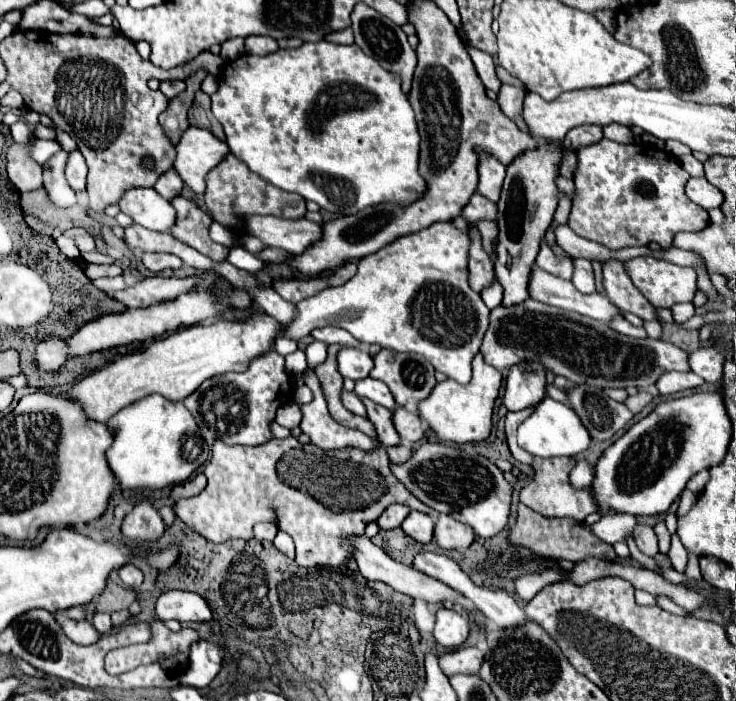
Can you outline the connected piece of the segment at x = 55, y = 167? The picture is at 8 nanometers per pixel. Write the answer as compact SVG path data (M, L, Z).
M61 150L43 166L43 186L49 192L49 200L61 208L69 208L77 204L77 194L67 184L67 178L65 178L67 158L69 154Z

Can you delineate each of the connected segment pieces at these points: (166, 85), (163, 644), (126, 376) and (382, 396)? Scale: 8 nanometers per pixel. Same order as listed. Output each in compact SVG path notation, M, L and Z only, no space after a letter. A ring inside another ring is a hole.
M161 82L159 90L171 100L171 98L175 98L177 94L181 94L181 92L185 90L185 86L183 86L183 82Z
M153 618L153 620L149 620L149 630L153 632L153 638L149 642L111 650L105 656L105 668L107 668L107 672L111 672L111 674L123 674L123 672L127 672L131 668L137 668L137 666L141 666L142 664L159 662L165 672L169 670L171 674L175 674L175 664L187 664L189 662L191 644L199 640L199 634L193 628L181 628L179 632L171 632L163 622L159 622L157 618Z
M263 310L249 316L245 322L219 320L195 324L191 328L173 332L163 340L155 340L143 352L135 352L107 364L105 368L83 378L63 396L71 402L77 402L85 416L95 422L107 422L113 414L149 394L161 394L171 402L181 402L207 378L245 370L249 358L263 354L263 350L271 350L273 340L279 336L281 328L283 326Z
M365 378L361 382L355 382L355 394L357 396L365 396L369 400L373 400L375 404L385 406L387 410L395 410L395 400L389 392L389 388L381 382L381 380L373 380L373 378Z

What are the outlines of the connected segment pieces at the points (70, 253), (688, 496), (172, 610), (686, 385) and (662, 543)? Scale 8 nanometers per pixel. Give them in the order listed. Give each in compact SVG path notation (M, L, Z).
M61 234L61 236L59 236L55 242L57 242L59 250L61 250L61 252L63 252L67 258L81 262L81 252L79 252L79 246L75 244L75 240L73 240L73 238L69 238L69 236Z
M685 488L683 490L683 494L681 494L681 502L679 502L679 510L677 510L677 516L685 516L691 508L693 508L693 504L697 502L697 494L695 492L691 492L689 488Z
M165 590L155 606L159 620L175 618L179 622L209 622L211 608L207 600L199 594L185 590Z
M669 372L657 380L657 390L661 396L671 396L683 390L693 390L705 384L705 380L693 372Z
M657 522L653 530L655 530L657 538L659 538L659 550L661 550L661 552L667 552L667 550L669 550L669 536L671 536L671 534L669 534L665 522Z

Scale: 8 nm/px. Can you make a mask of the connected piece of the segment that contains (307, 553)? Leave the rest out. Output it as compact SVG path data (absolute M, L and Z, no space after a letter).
M289 436L283 440L271 438L261 446L229 446L225 442L215 442L211 448L211 460L205 466L207 488L193 498L179 500L173 510L175 514L197 534L207 538L209 542L227 542L229 538L251 538L251 528L257 522L271 522L279 530L287 532L295 540L297 558L295 562L303 568L339 568L353 558L351 540L355 536L363 536L363 530L369 522L375 522L381 512L389 504L405 504L411 510L425 512L429 516L437 516L429 506L413 498L397 482L397 478L389 470L389 458L385 448L375 450L373 454L365 454L361 450L345 448L345 450L331 450L323 452L317 446L303 446L297 438Z

